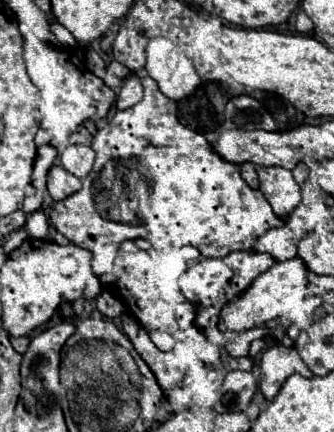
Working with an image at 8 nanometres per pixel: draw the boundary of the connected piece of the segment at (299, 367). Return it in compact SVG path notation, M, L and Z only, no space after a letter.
M282 345L266 349L260 361L260 383L258 383L258 389L264 395L264 399L272 399L280 391L282 383L294 373L300 373L304 377L312 375L306 363L298 357L296 349L288 349Z

